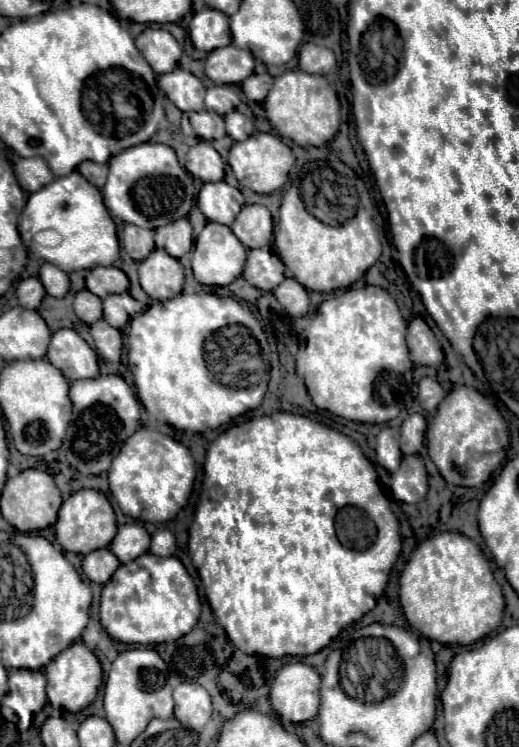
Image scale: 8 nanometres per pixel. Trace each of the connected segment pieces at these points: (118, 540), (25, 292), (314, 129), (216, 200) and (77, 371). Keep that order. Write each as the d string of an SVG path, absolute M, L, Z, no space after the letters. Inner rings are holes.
M123 524L119 526L117 536L113 538L109 550L127 564L129 560L135 560L137 556L145 554L149 550L149 532L143 528L143 524Z
M25 278L17 286L17 298L23 308L31 308L31 310L39 308L43 296L45 296L45 288L39 282L39 278Z
M289 70L275 78L269 96L263 102L267 118L281 138L291 138L299 146L323 146L339 130L339 100L325 76L313 76L301 70Z
M227 182L203 184L197 198L197 206L207 220L227 224L227 226L231 226L231 222L235 220L235 216L239 214L244 204L242 193Z
M61 328L53 332L47 350L47 360L55 368L59 368L69 382L75 382L79 378L99 376L97 354L75 330L69 328Z

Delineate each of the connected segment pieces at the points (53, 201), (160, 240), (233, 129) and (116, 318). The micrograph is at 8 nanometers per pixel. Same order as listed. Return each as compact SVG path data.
M79 172L57 178L53 184L28 197L19 222L19 234L35 256L59 266L63 272L111 266L119 258L115 222L103 204L101 192Z
M187 218L175 220L173 224L165 224L155 230L155 244L165 248L173 258L181 258L191 252L193 246L193 230Z
M229 112L225 116L225 124L227 124L227 134L233 138L233 140L247 140L255 126L253 126L253 120L241 112Z
M129 292L125 294L109 294L103 300L103 318L113 324L113 328L121 330L125 328L125 324L143 310L143 304L133 300L129 296Z

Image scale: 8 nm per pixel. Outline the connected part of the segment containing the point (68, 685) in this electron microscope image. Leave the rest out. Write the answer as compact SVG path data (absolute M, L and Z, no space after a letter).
M81 640L73 642L69 648L65 648L65 652L59 652L43 670L47 676L47 698L51 706L69 712L79 712L89 706L103 682L103 670L97 656Z

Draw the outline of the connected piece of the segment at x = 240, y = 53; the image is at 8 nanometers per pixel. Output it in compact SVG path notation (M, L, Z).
M233 44L217 48L207 56L205 74L215 84L241 84L255 66L255 58L249 50L241 50Z

